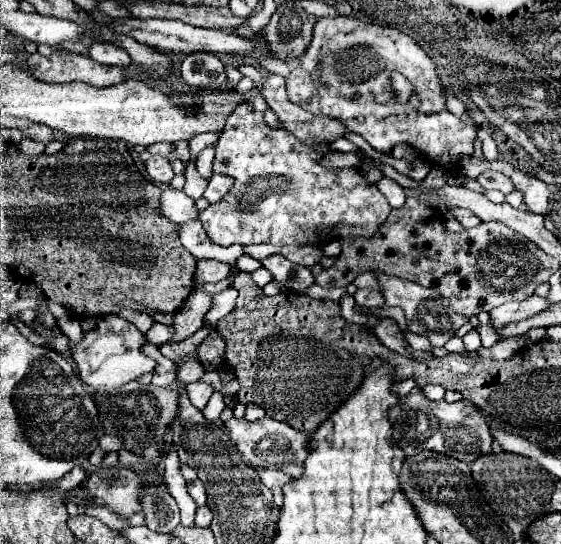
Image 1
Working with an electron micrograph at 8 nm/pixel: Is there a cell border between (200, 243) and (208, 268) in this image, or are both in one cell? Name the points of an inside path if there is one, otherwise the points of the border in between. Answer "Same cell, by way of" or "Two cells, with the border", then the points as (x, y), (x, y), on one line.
Two cells, with the border (197, 260), (215, 259), (218, 261), (223, 261), (224, 263), (228, 263), (228, 265), (233, 266)

